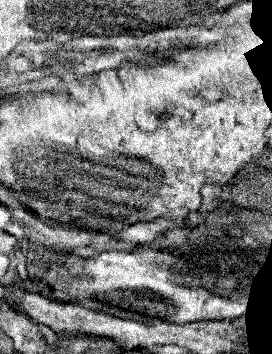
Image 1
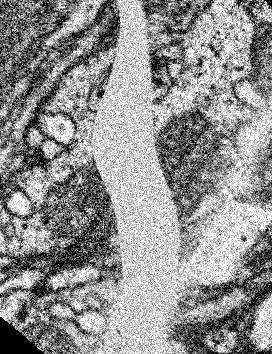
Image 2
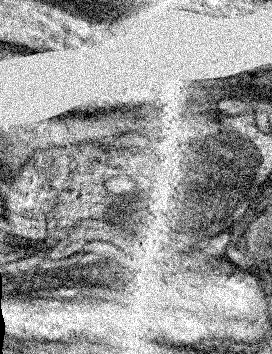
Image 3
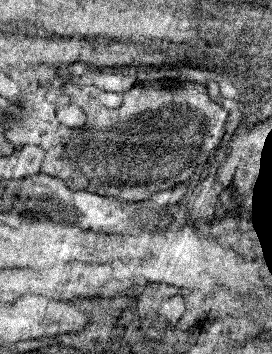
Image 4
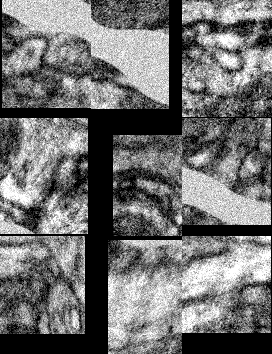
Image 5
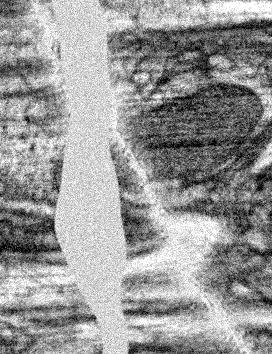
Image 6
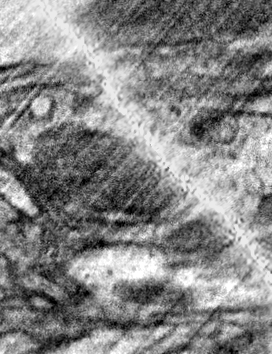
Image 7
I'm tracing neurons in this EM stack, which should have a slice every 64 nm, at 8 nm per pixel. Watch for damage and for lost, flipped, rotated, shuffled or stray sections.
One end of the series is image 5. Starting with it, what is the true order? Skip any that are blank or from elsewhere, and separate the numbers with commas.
5, 4, 3, 6, 7, 2, 1

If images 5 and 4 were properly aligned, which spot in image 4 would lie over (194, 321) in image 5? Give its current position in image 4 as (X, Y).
(5, 324)

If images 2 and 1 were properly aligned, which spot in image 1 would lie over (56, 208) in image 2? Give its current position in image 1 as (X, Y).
(29, 149)

